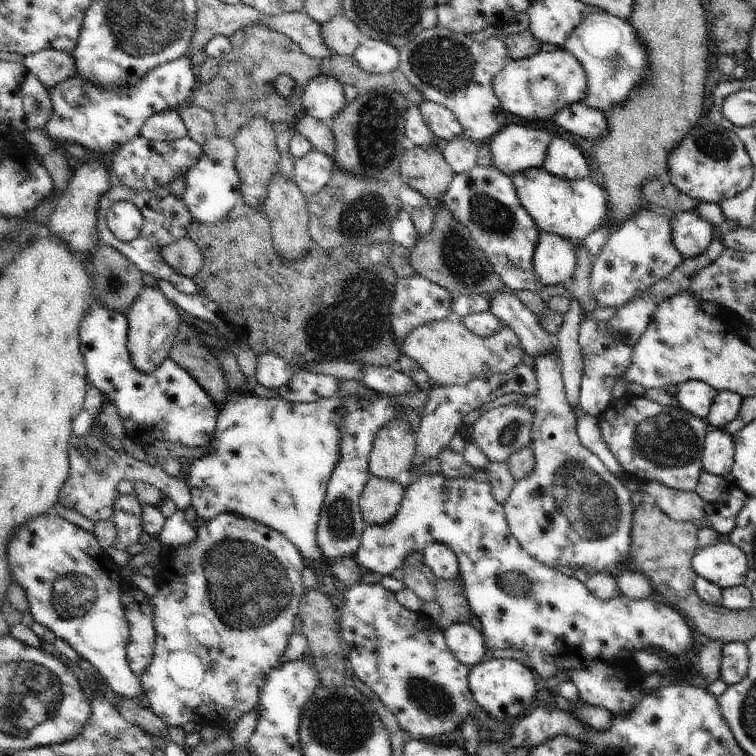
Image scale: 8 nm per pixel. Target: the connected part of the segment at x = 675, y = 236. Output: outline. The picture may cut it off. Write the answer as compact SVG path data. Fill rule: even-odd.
M679 212L674 215L670 224L672 224L672 240L674 246L678 249L684 260L702 256L708 250L708 245L714 235L714 225L700 218L696 212Z

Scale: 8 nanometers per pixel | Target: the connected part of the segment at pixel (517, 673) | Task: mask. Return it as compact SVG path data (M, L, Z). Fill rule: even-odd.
M486 657L475 664L468 673L469 689L474 702L492 718L502 721L506 718L519 718L527 714L528 707L535 701L536 678L528 663L516 659L495 659Z

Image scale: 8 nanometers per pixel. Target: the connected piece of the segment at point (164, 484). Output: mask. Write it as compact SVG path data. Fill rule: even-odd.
M92 424L88 436L84 438L70 438L70 468L62 488L60 488L59 502L66 508L72 508L85 516L92 522L105 521L111 518L114 511L114 504L121 494L118 493L118 484L122 480L130 480L130 482L146 482L156 486L163 494L173 500L178 510L184 510L191 505L191 494L186 484L186 480L181 477L174 478L168 476L162 470L161 463L150 465L146 462L132 458L130 454L124 452L116 452L104 442L107 435L100 440L98 432L102 430L102 426Z

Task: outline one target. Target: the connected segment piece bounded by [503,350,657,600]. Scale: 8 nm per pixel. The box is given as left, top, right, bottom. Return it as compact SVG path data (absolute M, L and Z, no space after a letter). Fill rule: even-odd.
M552 350L552 352L533 358L536 364L538 390L532 401L534 418L530 445L533 448L536 464L532 474L516 481L512 492L503 504L510 532L530 556L550 568L556 569L556 566L590 567L596 570L596 573L614 576L618 590L632 600L657 598L654 584L646 578L646 574L630 569L630 546L632 546L630 534L632 534L634 512L632 494L624 485L624 481L610 472L594 452L582 446L576 430L577 418L574 407L566 398L558 354L556 350Z

